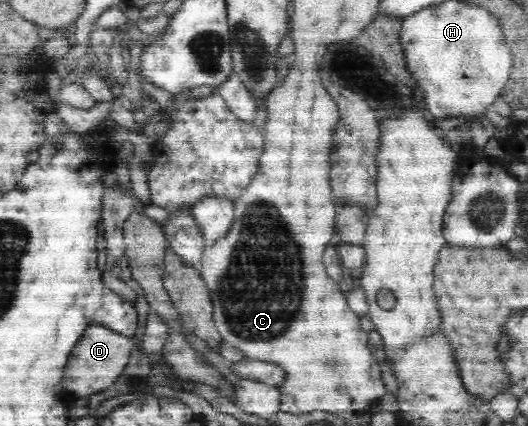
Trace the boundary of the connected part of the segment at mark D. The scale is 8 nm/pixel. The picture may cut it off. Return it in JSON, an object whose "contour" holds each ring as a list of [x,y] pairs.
{"contour":[[[89,326],[68,358],[68,364],[64,370],[64,380],[61,382],[63,387],[80,399],[112,386],[128,365],[130,352],[134,346],[131,339],[108,329],[108,326]]]}

